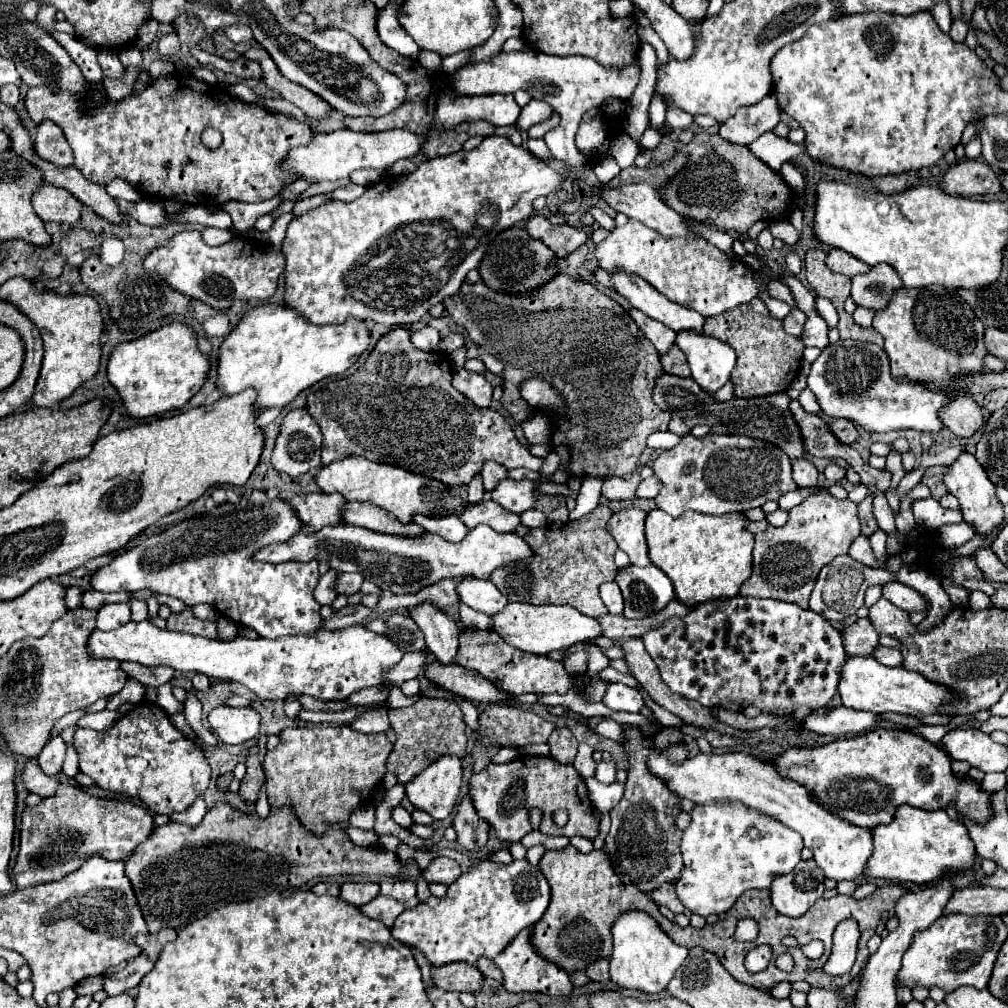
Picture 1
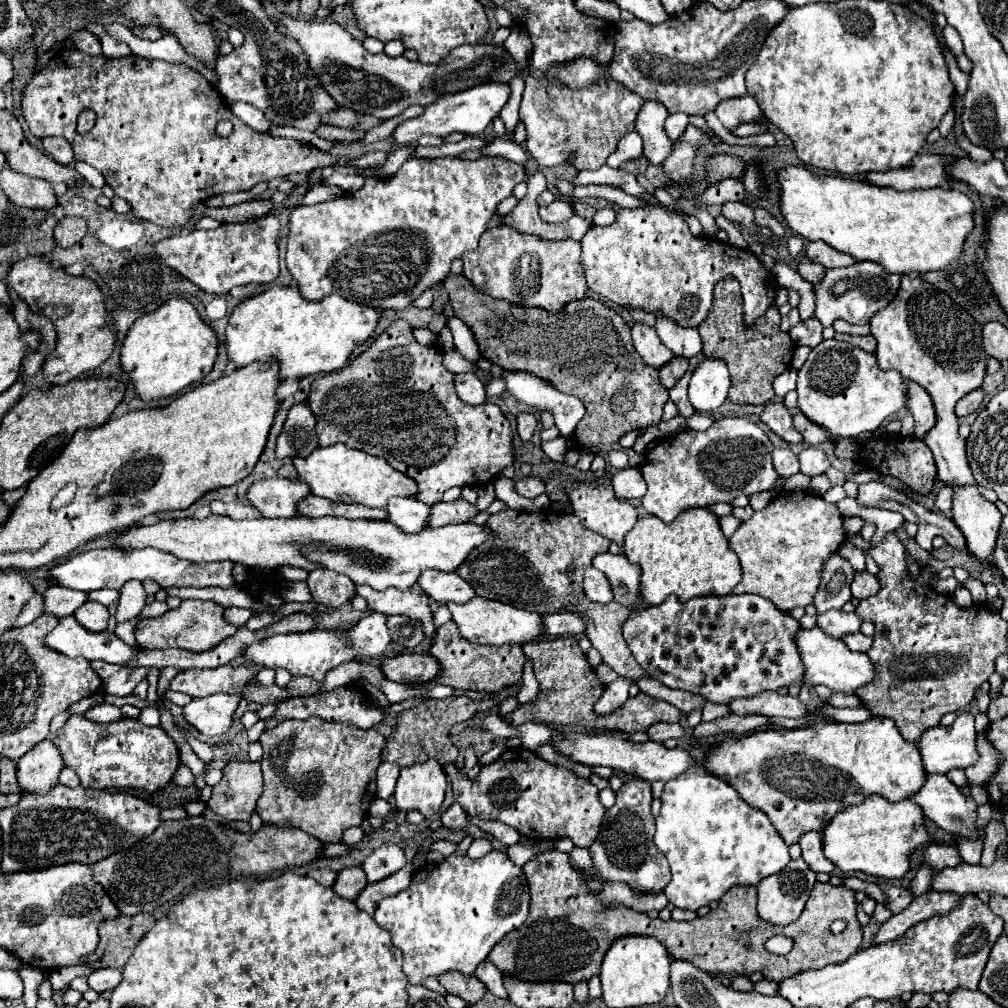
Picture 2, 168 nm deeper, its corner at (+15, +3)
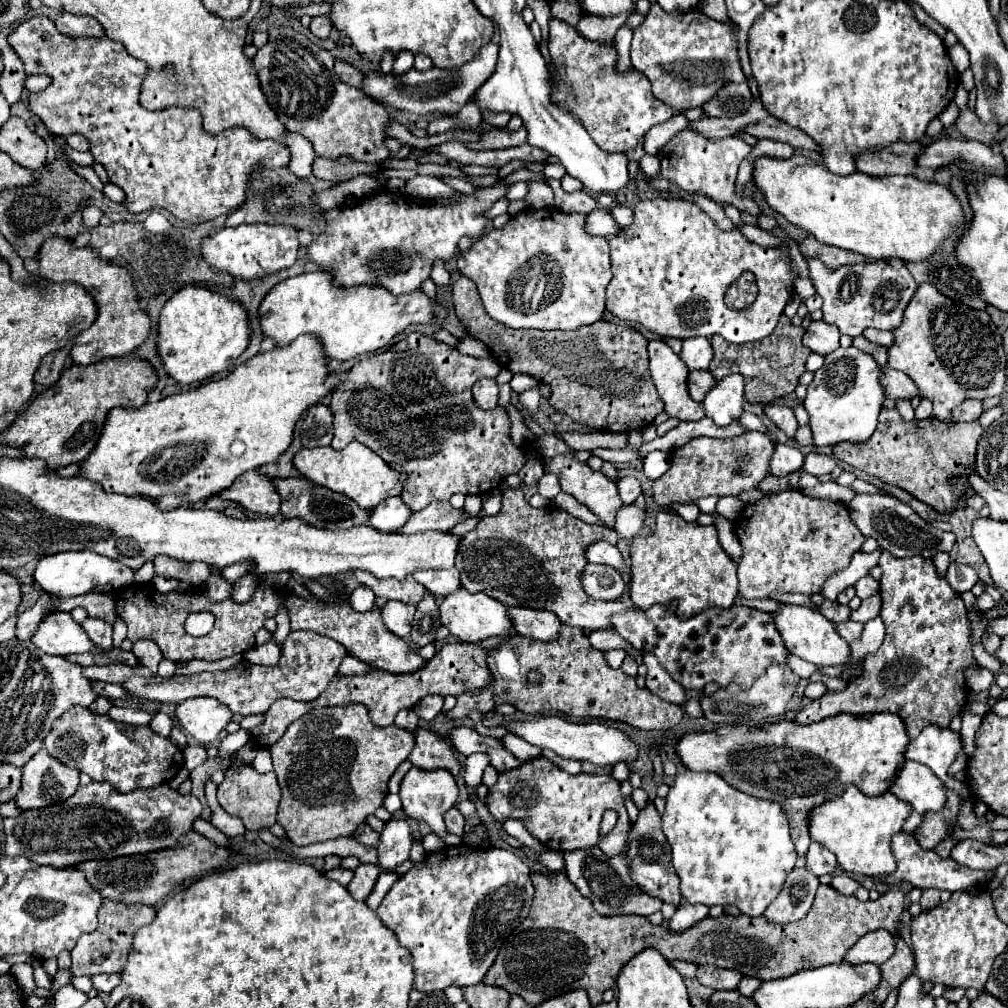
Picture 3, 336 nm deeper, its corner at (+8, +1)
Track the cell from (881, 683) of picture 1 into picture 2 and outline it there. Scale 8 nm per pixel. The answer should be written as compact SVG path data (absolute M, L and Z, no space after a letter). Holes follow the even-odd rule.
M818 625L812 629L800 627L798 633L794 635L794 643L796 643L796 647L800 651L800 659L804 663L804 681L808 687L822 683L822 685L830 687L830 691L854 695L854 691L858 687L872 681L872 677L874 677L874 667L866 653L850 651L844 641L828 637Z

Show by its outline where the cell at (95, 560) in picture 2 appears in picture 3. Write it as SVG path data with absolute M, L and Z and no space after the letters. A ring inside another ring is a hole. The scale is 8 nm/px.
M67 551L67 553L55 553L51 557L45 557L39 561L33 577L45 593L53 593L59 597L93 593L97 587L111 587L111 591L119 593L131 585L131 569L127 569L119 561L111 561L109 557L91 551Z

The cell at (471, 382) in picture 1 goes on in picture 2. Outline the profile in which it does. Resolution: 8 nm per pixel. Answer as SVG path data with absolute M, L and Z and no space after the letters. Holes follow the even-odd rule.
M460 373L454 379L456 391L460 399L468 405L482 405L486 401L486 389L480 379L476 379L474 373Z

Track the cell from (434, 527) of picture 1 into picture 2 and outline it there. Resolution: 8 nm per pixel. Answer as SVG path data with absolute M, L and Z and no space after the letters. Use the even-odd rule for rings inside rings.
M392 497L386 505L388 521L394 523L404 533L416 533L424 529L428 521L428 505L410 497Z

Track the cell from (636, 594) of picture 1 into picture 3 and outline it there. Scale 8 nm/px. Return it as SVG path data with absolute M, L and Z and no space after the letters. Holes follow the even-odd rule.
M607 541L593 543L591 549L587 549L585 555L591 563L603 563L603 565L615 567L617 571L625 571L625 559L623 559L621 551L615 545L607 543Z

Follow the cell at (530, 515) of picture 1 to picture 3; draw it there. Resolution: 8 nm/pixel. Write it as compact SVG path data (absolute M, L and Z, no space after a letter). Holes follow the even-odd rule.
M499 489L481 495L481 499L483 499L483 515L497 515L501 511L501 491Z

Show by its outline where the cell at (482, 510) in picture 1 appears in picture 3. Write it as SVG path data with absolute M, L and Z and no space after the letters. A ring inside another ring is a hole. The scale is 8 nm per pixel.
M435 501L425 509L411 515L407 525L399 533L421 533L421 531L451 531L461 519L465 509L451 507L449 501Z

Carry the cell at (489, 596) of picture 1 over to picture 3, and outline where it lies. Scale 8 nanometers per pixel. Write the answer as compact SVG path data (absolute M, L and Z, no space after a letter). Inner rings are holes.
M439 569L439 571L417 571L413 573L413 579L421 585L427 587L427 591L431 595L441 595L447 597L455 591L461 589L461 581L459 581L459 571L457 569Z

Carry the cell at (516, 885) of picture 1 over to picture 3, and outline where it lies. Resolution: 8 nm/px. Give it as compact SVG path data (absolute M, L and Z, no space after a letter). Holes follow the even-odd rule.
M459 845L445 847L443 851L431 853L415 863L411 871L401 875L393 885L377 913L397 935L399 943L411 951L417 991L445 989L449 985L465 987L483 981L503 941L529 915L533 893L531 869L513 851Z

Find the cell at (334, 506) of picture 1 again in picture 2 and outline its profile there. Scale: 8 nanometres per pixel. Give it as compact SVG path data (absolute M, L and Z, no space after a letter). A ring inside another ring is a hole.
M270 477L250 485L246 499L264 517L292 517L298 515L296 503L310 495L310 487L302 481L290 481L284 477Z

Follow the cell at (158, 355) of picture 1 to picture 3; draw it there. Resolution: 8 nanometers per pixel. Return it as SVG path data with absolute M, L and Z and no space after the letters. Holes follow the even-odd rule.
M203 287L179 289L161 309L157 327L157 355L167 375L179 385L191 385L225 371L247 347L249 327L245 309L223 295Z

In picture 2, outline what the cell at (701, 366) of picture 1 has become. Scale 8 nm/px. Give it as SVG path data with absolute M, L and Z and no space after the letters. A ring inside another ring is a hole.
M704 359L692 373L688 397L696 411L716 411L728 397L730 373L722 359Z

